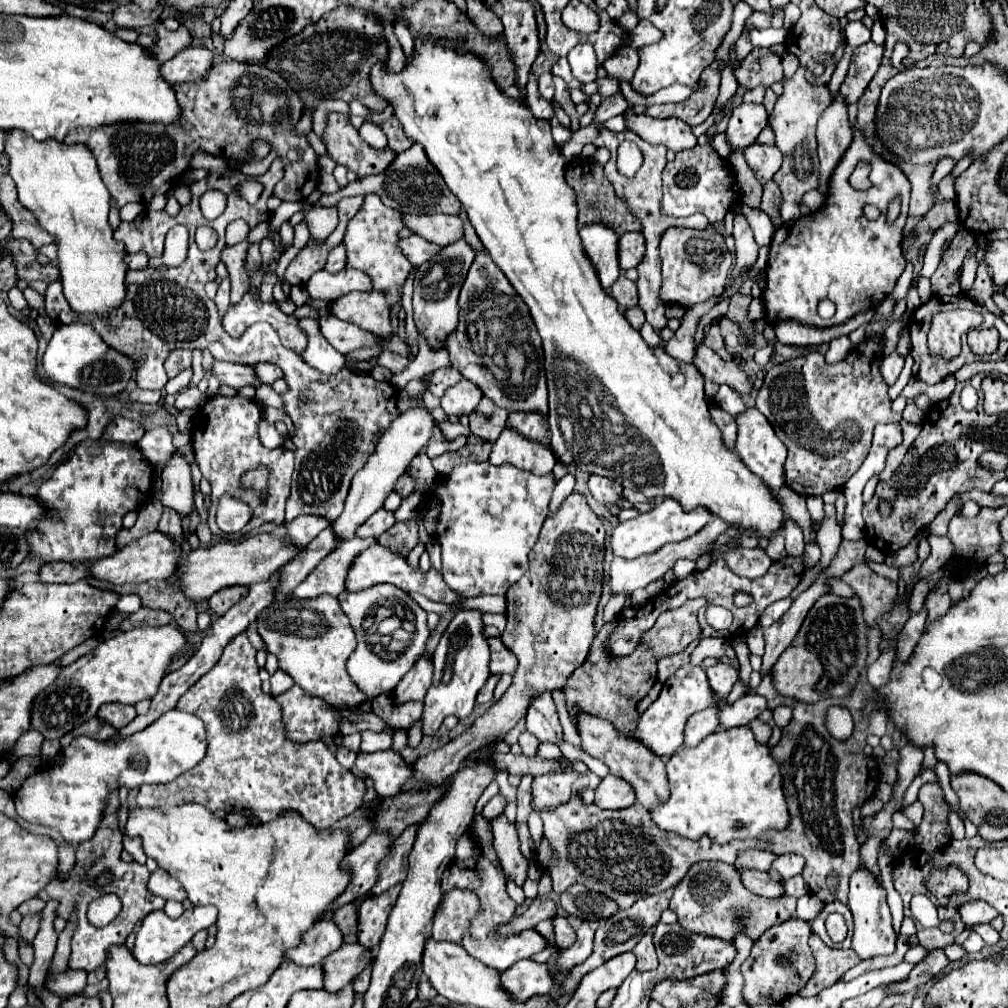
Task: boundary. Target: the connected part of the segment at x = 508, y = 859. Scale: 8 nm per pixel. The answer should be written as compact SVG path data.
M504 815L492 819L490 823L492 823L494 835L498 835L498 843L494 843L494 849L502 861L504 873L522 887L528 873L528 859L520 851L520 839L516 833L516 827L508 823Z

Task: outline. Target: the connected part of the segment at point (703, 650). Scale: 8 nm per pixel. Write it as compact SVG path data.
M708 637L702 639L700 645L692 651L690 663L700 665L704 657L722 657L724 655L724 639L722 637Z

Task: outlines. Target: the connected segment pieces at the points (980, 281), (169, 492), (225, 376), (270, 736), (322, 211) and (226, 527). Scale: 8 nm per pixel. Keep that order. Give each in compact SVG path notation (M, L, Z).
M980 263L980 265L978 265L978 273L976 273L976 281L974 281L974 285L972 285L968 297L974 299L976 303L984 305L988 311L1000 315L1000 309L998 309L998 307L992 303L992 299L990 299L996 289L998 289L998 287L996 287L994 281L992 281L990 267L988 267L986 263Z
M176 449L170 455L160 477L162 477L162 495L160 495L162 505L176 509L180 515L188 515L194 507L192 479L190 465L180 449Z
M214 359L210 375L216 377L216 371L218 371L218 381L222 385L228 385L228 387L234 387L234 389L244 387L244 385L254 385L257 389L261 385L261 382L254 375L254 370L248 365L222 363L222 361Z
M236 635L226 647L218 663L202 675L176 703L178 711L196 715L202 719L206 727L206 741L208 751L204 759L184 775L176 777L170 783L152 783L142 785L138 791L138 805L140 807L164 807L164 805L184 805L184 803L200 803L210 811L222 809L226 813L240 813L246 819L260 819L262 823L272 821L284 809L300 811L300 815L318 825L318 829L328 829L338 819L356 811L366 795L364 779L354 775L352 771L344 769L336 757L330 753L326 743L316 741L308 745L292 745L284 737L284 723L280 705L274 697L266 697L260 689L258 665L256 665L256 649L250 645L248 635Z
M306 205L302 209L304 219L308 223L310 235L324 239L332 229L336 229L338 223L338 213L336 207L322 207L322 205Z
M222 497L218 513L216 513L216 521L224 533L236 533L248 523L250 515L252 513L246 503L236 501L232 497Z

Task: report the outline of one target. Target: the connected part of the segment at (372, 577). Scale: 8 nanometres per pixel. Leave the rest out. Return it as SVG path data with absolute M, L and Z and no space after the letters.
M376 545L372 549L366 549L364 553L360 553L360 557L356 557L356 561L352 563L352 569L348 573L348 591L362 591L362 589L368 589L372 585L378 585L378 583L392 583L404 591L412 591L412 593L420 593L424 597L428 597L430 601L440 601L440 603L458 603L458 601L464 601L464 597L456 591L452 591L444 579L442 579L442 573L436 571L434 567L430 567L430 571L422 571L420 567L414 569L408 565L408 559L402 551L398 549L392 549L388 545Z

